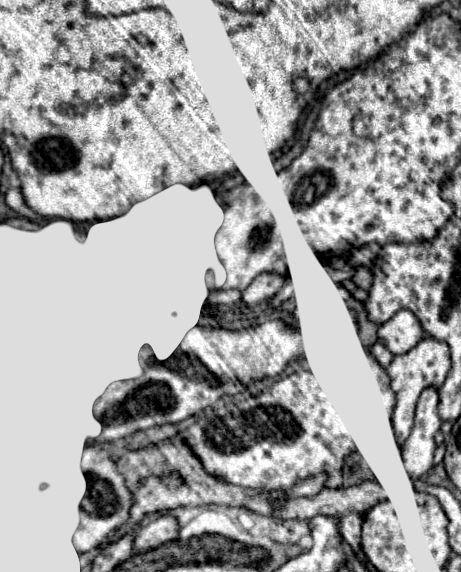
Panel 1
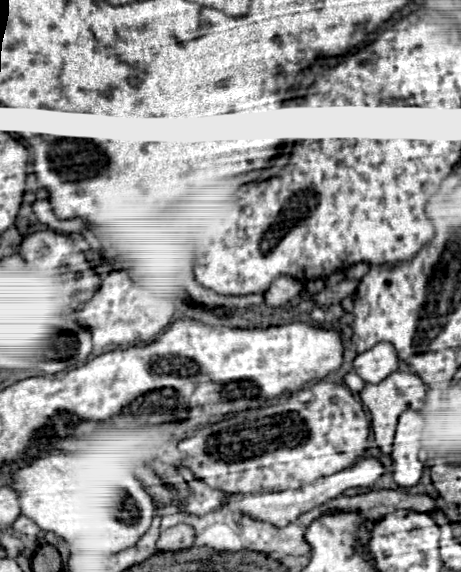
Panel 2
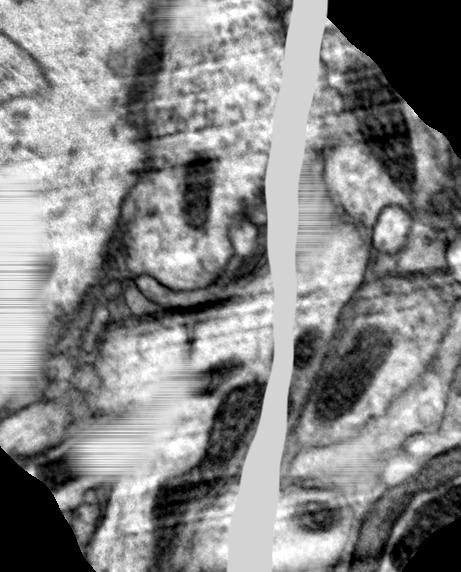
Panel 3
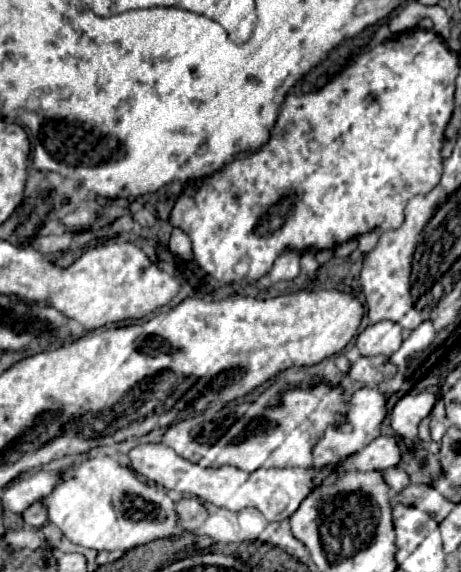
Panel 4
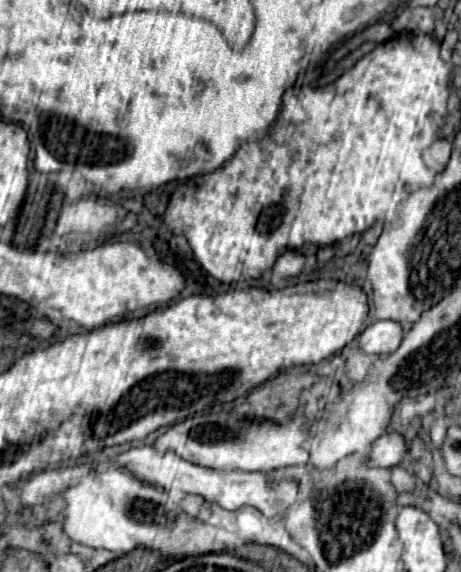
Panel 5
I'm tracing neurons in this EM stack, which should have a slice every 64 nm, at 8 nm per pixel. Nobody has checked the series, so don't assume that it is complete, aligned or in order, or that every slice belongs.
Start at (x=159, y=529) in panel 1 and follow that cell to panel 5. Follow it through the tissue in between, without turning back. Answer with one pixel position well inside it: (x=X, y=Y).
(x=197, y=506)

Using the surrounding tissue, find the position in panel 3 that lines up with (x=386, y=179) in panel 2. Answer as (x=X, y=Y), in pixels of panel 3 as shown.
(x=246, y=89)

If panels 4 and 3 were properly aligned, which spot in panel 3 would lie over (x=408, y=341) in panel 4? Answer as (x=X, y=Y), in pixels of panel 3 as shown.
(x=414, y=208)

